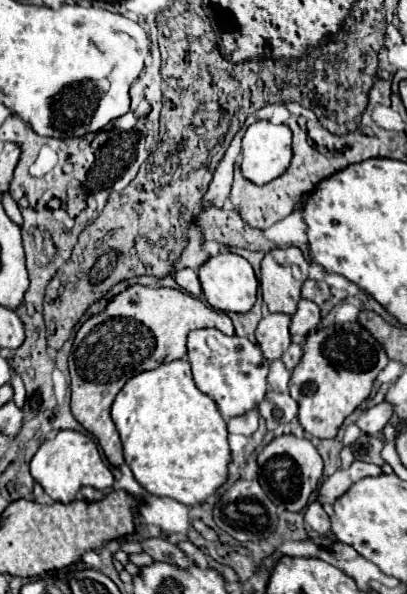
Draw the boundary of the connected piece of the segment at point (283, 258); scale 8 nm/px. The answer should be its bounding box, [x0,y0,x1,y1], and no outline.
[260,247,308,315]

